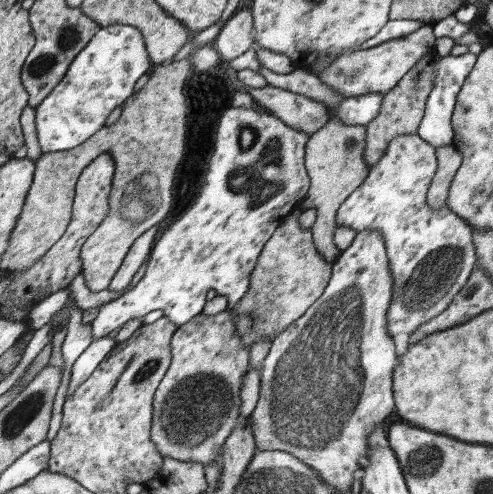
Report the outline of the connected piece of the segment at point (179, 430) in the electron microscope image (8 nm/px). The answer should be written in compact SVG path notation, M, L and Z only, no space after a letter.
M228 310L212 316L198 314L172 335L171 364L154 393L151 427L152 442L163 457L180 462L200 462L206 467L222 455L225 440L240 422L240 388L250 367L249 350L241 345Z

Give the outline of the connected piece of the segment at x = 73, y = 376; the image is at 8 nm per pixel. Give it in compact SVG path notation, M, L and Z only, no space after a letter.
M108 335L99 339L93 339L87 350L82 352L82 355L74 362L74 366L72 366L66 397L70 397L76 391L78 385L90 377L90 373L94 372L94 369L112 351L116 343L117 340L115 337Z

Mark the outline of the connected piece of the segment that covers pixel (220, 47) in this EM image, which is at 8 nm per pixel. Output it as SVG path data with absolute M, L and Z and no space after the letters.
M250 8L234 13L222 26L213 40L214 48L220 53L222 60L234 60L253 43L253 16Z

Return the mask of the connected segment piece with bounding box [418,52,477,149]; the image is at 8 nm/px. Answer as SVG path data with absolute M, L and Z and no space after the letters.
M470 52L461 55L439 56L434 67L434 79L432 91L428 95L425 111L421 123L418 125L418 136L432 145L435 149L440 146L453 145L454 129L452 129L452 115L458 98L458 93L462 89L466 77L477 61L477 55Z

